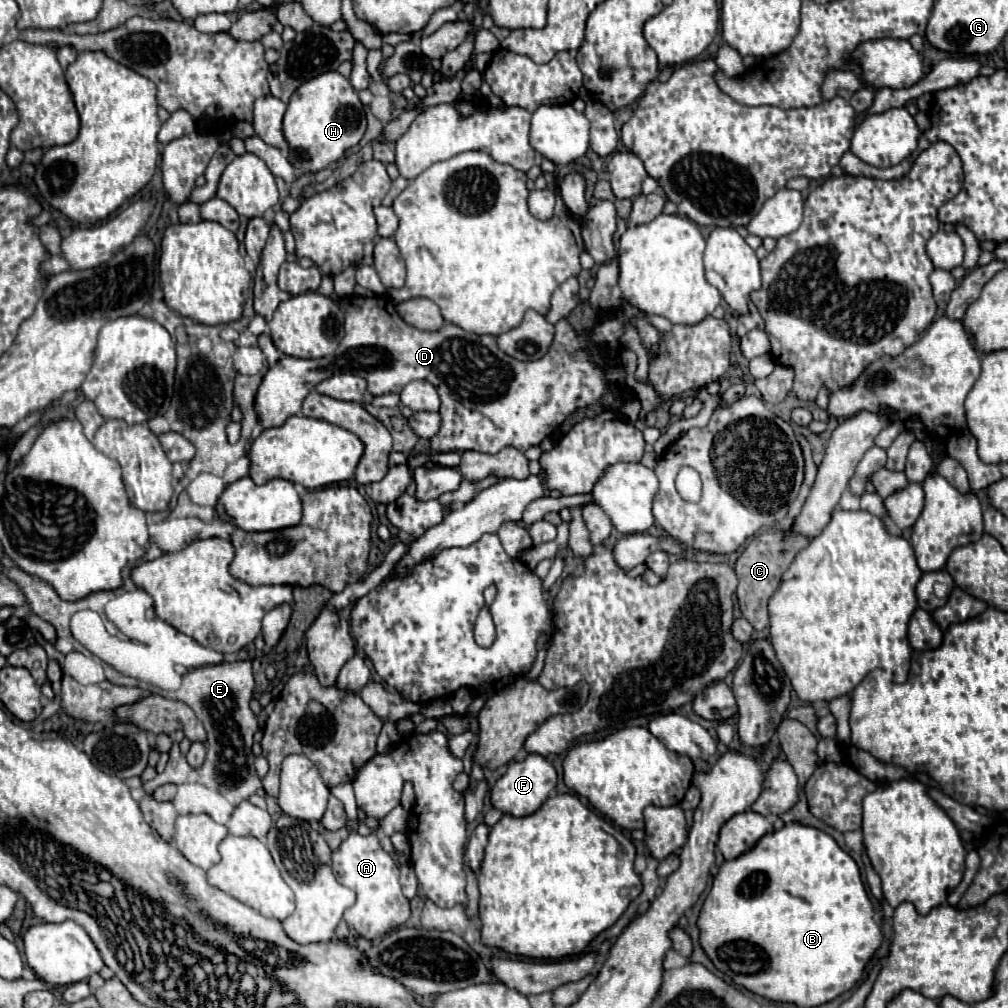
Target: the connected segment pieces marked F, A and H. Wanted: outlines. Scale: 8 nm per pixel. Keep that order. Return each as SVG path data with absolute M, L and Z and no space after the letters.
M527 754L523 762L511 762L507 772L495 782L495 786L491 788L491 804L503 814L523 818L539 810L539 806L545 802L555 784L557 784L557 772L553 764L539 754Z
M351 832L341 842L341 846L333 850L331 862L333 862L333 872L337 880L345 884L347 888L355 890L357 894L357 902L343 916L349 930L357 932L359 936L367 940L375 940L375 938L381 938L385 932L403 926L409 920L411 906L401 892L399 868L395 860L391 858L391 854L387 854L381 848L379 838L375 834L361 836L359 832Z
M339 72L315 76L297 88L283 118L283 136L289 144L289 162L293 164L297 176L325 170L329 164L343 158L349 148L359 144L365 128L365 110L349 80Z

